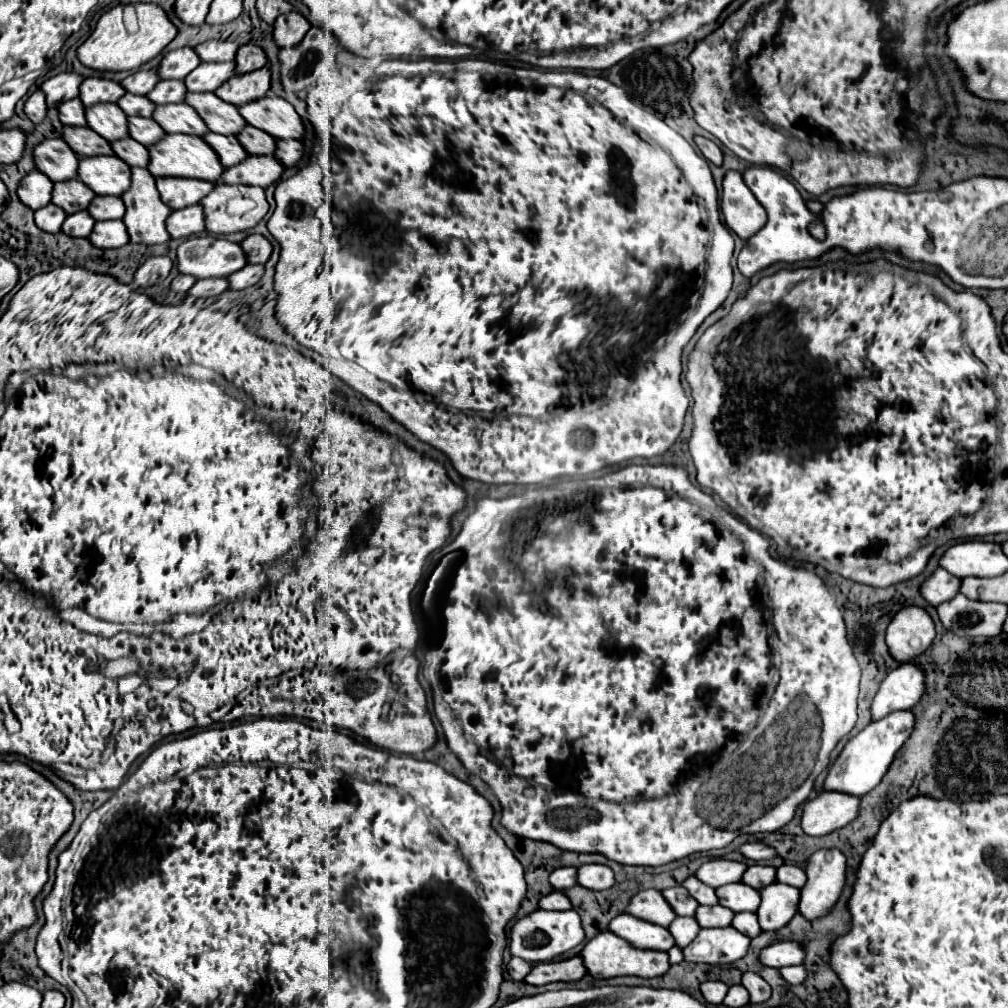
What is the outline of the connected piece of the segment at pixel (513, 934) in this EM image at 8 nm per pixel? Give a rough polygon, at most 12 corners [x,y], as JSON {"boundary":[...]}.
{"boundary":[[535,910],[509,932],[511,956],[539,964],[583,942],[573,910]]}

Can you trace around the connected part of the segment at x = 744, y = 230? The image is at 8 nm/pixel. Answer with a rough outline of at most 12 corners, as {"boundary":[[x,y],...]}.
{"boundary":[[739,172],[725,174],[721,210],[741,240],[757,234],[767,212]]}

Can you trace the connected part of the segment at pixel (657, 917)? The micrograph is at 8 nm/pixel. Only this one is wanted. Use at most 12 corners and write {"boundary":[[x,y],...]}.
{"boundary":[[637,892],[623,912],[667,928],[675,912],[661,892]]}

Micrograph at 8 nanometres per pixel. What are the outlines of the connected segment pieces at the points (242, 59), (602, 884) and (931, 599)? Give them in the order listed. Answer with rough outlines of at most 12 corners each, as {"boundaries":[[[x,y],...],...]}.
{"boundaries":[[[253,44],[239,48],[235,74],[247,74],[267,64],[267,56]],[[609,866],[577,868],[577,882],[587,890],[607,890],[615,884]],[[937,568],[919,588],[939,606],[959,592],[959,578]]]}

